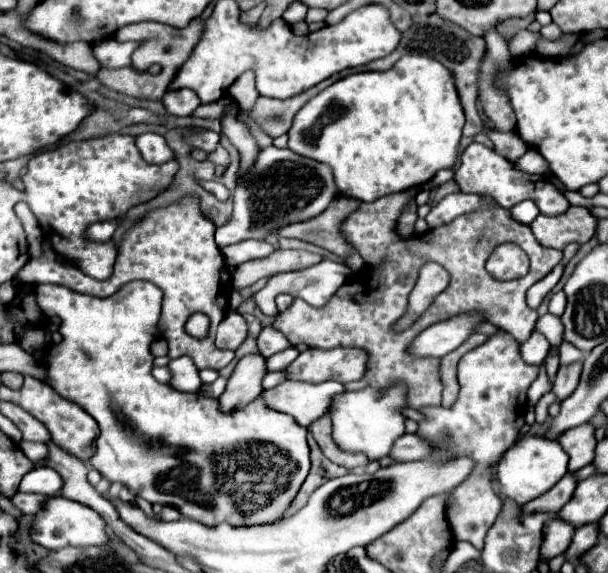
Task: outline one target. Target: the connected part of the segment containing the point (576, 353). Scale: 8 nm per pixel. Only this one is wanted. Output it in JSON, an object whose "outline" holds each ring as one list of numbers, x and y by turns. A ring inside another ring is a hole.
{"outline":[[566,340,560,344,558,350,560,350,560,364,562,366,578,362,578,360,584,360,584,354,578,348,574,348,570,342,566,342]]}

